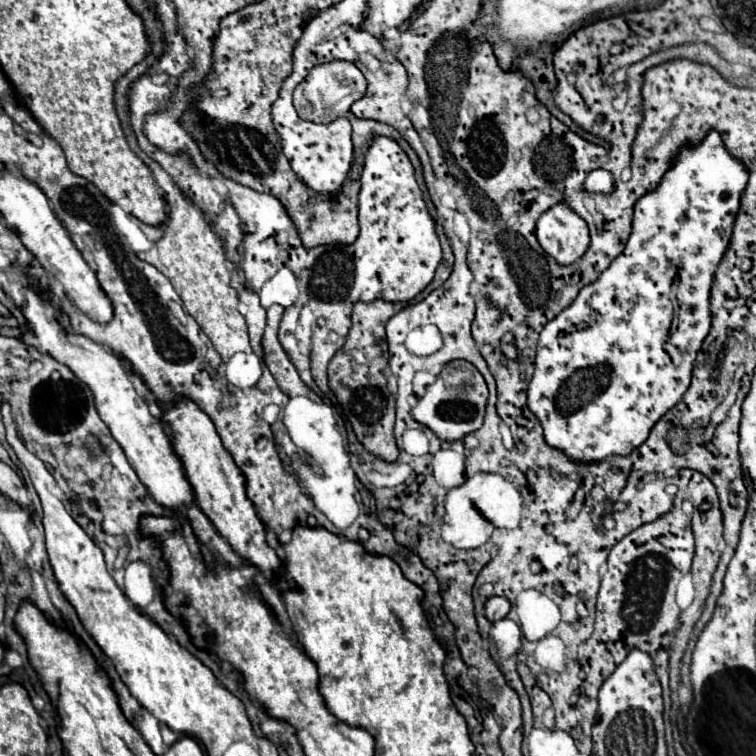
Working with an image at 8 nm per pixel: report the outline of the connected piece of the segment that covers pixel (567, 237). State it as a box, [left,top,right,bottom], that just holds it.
[536,204,590,266]

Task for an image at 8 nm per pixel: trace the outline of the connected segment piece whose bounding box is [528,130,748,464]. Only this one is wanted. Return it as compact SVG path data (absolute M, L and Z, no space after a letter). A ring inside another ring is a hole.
M711 130L710 134L700 144L680 150L680 154L674 160L674 166L664 174L664 178L662 178L662 182L660 182L660 186L656 190L654 204L650 204L650 194L642 196L636 202L632 236L626 242L624 252L616 260L612 260L610 268L604 270L596 282L584 286L580 290L578 298L568 306L568 312L570 312L570 308L572 308L572 312L582 310L582 328L576 328L576 324L572 324L568 320L568 316L574 316L572 312L568 314L566 310L562 310L540 332L538 354L536 354L536 364L534 364L536 370L534 370L534 376L532 376L530 384L528 384L528 408L540 420L540 424L544 428L544 440L546 440L548 446L552 446L556 450L562 450L570 460L584 462L584 464L600 462L600 460L604 460L608 456L628 456L634 448L638 448L648 438L652 426L670 408L674 408L680 402L680 398L684 396L684 392L690 386L690 372L692 372L694 358L696 358L696 354L698 354L698 350L700 350L700 346L702 346L702 342L704 342L704 338L706 338L706 334L710 330L710 286L712 286L712 276L714 276L714 270L718 268L718 264L720 264L720 260L722 260L722 256L724 256L724 252L728 248L732 226L734 226L734 220L736 220L736 214L738 214L738 208L740 208L740 194L742 194L746 182L748 182L748 171L745 166L734 157L731 157L725 149L718 132ZM666 348L676 348L680 352L678 368L674 368L674 358L668 354Z

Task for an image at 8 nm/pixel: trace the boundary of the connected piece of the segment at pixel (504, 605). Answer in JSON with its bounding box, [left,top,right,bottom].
[484,596,510,622]

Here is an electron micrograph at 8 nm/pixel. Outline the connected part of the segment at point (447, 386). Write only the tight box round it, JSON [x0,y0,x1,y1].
[412,362,488,442]

